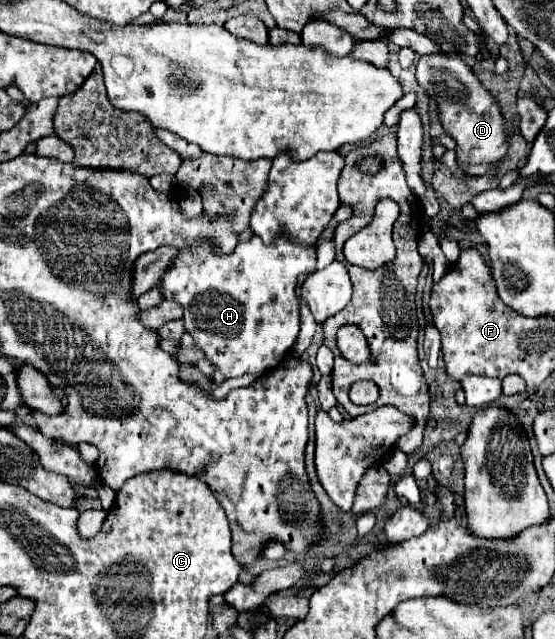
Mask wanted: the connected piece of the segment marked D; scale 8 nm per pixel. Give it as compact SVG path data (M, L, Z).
M430 55L420 57L416 63L418 85L438 101L438 119L446 135L456 141L458 165L480 165L500 161L508 151L508 133L504 115L492 93L478 81L472 69L460 57Z

